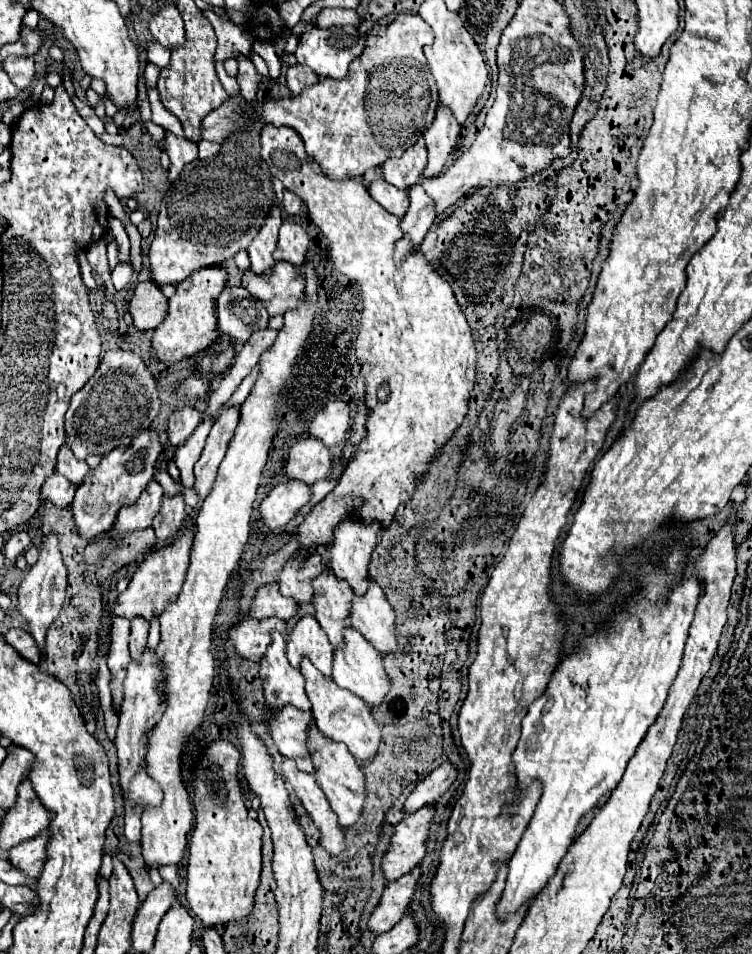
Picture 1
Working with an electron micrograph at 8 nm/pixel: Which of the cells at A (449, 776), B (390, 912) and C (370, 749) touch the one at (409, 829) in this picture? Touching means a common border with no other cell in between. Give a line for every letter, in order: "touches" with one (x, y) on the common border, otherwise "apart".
A: touches (419, 808)
B: touches (402, 875)
C: apart

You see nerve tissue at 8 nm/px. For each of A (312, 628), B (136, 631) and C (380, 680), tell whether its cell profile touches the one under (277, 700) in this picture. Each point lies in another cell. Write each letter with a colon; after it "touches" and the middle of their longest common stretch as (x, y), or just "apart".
A: touches (287, 656)
B: apart
C: apart

